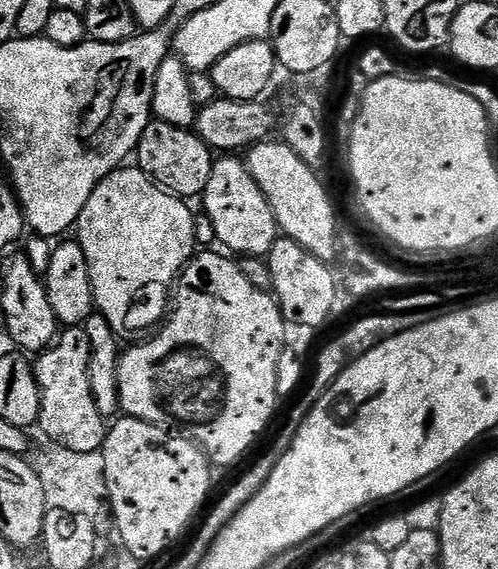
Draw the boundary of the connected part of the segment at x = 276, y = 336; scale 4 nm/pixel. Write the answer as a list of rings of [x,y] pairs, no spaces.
[[[198,252],[186,263],[182,271],[176,289],[172,294],[172,309],[168,317],[161,323],[159,332],[155,338],[134,346],[131,350],[123,349],[118,359],[118,405],[121,413],[127,418],[144,420],[153,426],[166,426],[169,424],[175,431],[181,432],[187,438],[191,438],[210,459],[215,467],[230,466],[238,462],[250,450],[250,445],[261,436],[274,414],[274,409],[280,405],[280,399],[276,392],[276,364],[280,360],[280,352],[287,345],[286,330],[288,323],[282,316],[282,310],[278,307],[278,299],[273,293],[256,288],[248,284],[244,272],[240,272],[238,262],[233,257],[222,254],[210,254],[214,252]]]

